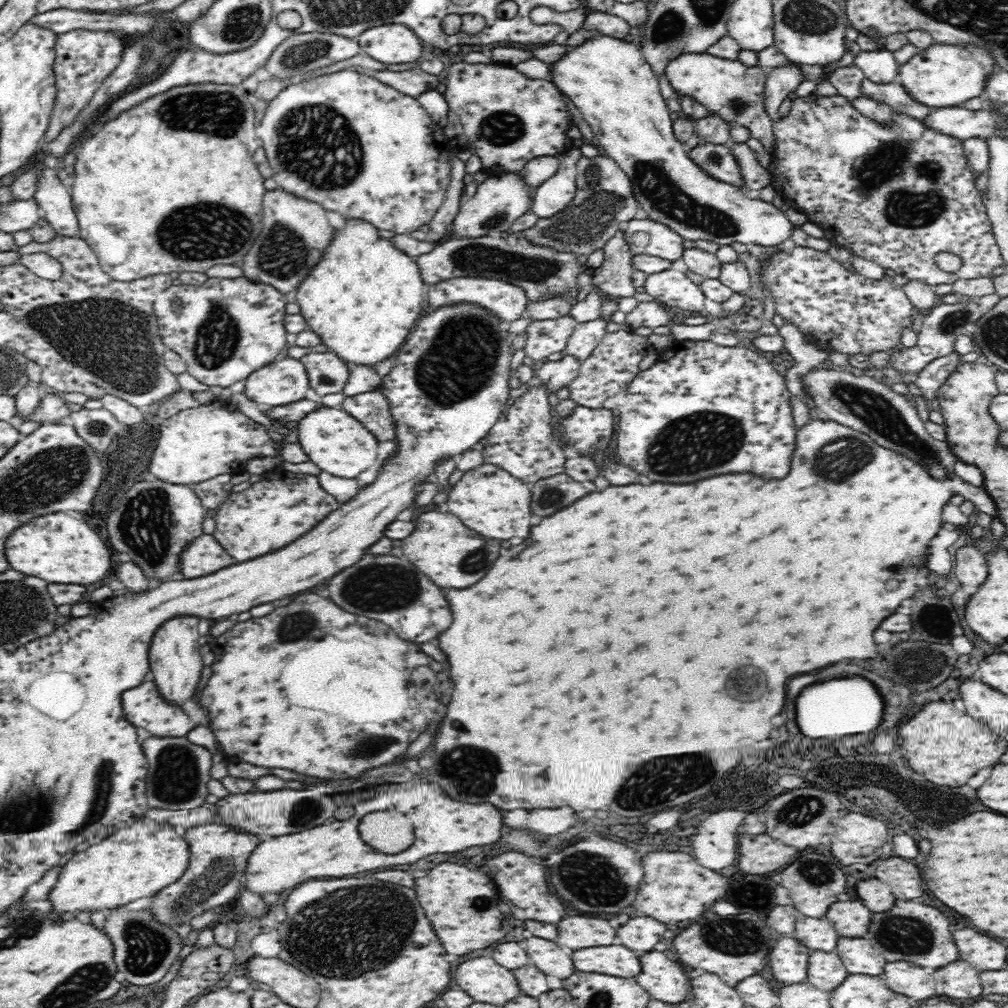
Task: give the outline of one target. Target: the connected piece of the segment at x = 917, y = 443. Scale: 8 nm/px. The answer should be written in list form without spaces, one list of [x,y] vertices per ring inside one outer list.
[[[814,369],[807,372],[803,376],[803,383],[805,384],[806,393],[811,398],[811,405],[824,410],[828,414],[828,418],[832,421],[839,422],[852,430],[864,432],[868,434],[876,444],[900,452],[904,456],[908,456],[910,460],[916,460],[916,464],[924,464],[924,468],[928,470],[928,474],[932,478],[947,479],[954,474],[954,464],[958,462],[959,458],[951,449],[947,442],[940,442],[935,440],[924,429],[924,422],[918,417],[916,406],[912,403],[907,395],[900,395],[893,392],[889,385],[882,384],[868,375],[855,376],[851,372],[843,369]]]

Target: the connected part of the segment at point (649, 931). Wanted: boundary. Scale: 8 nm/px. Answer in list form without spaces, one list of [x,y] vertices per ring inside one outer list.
[[[648,916],[644,918],[632,918],[624,926],[618,928],[618,940],[630,950],[652,950],[656,942],[662,940],[666,932],[666,924],[660,924],[658,920],[652,920]]]

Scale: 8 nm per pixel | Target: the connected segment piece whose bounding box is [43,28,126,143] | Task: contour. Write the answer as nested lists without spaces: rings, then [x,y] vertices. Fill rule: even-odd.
[[[76,28],[62,34],[56,33],[54,44],[56,56],[52,73],[54,73],[56,94],[54,94],[54,106],[43,143],[45,140],[54,140],[63,128],[70,126],[77,119],[80,111],[88,106],[102,82],[120,65],[126,48],[124,38],[118,36],[116,32],[85,28]]]

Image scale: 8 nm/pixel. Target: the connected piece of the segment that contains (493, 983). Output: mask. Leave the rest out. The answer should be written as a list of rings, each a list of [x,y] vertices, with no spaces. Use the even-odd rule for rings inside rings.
[[[486,956],[460,964],[454,972],[454,982],[474,1001],[496,1006],[503,1007],[509,1000],[523,995],[514,972]]]

